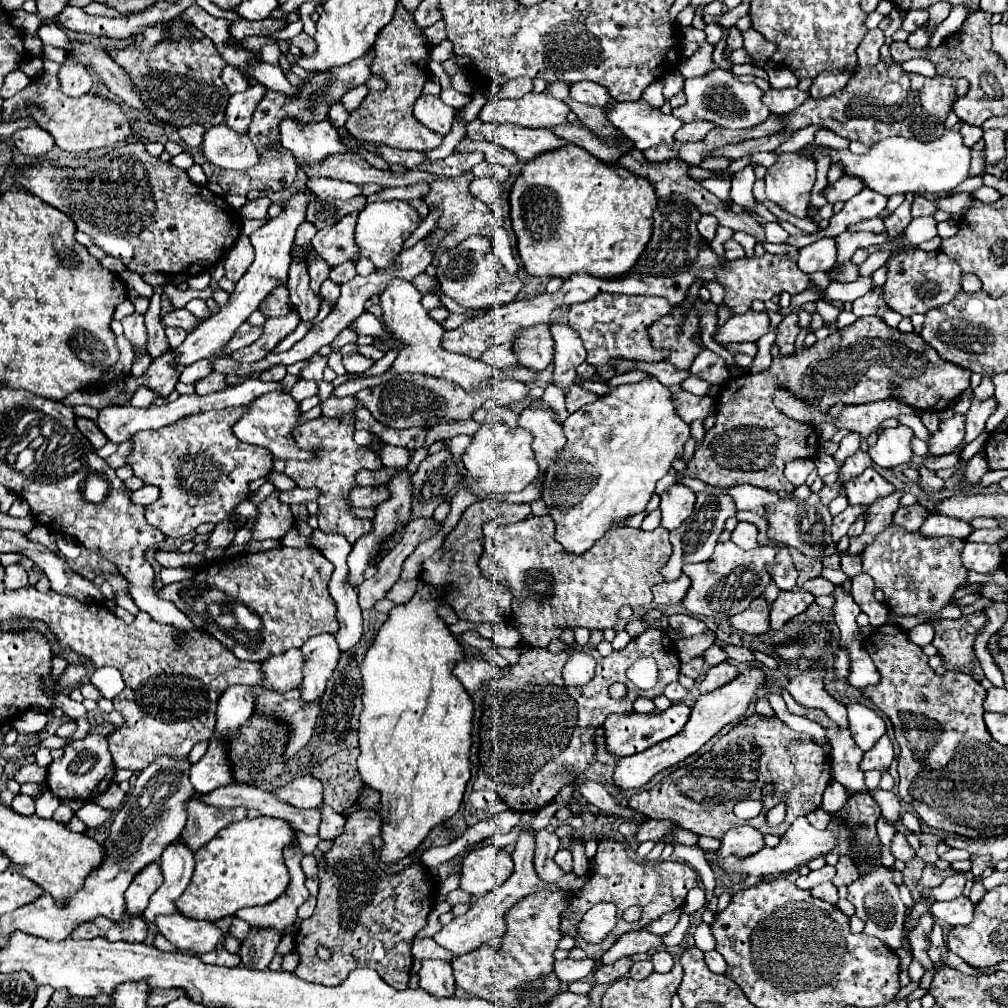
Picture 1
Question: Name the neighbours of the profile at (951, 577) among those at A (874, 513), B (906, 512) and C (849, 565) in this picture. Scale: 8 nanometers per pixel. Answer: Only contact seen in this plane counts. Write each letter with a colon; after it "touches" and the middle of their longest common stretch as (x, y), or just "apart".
A: touches (874, 537)
B: touches (905, 527)
C: touches (861, 562)

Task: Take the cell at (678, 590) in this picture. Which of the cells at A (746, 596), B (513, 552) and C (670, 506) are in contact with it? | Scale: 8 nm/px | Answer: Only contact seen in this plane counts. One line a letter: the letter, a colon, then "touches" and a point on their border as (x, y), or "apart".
A: touches (688, 586)
B: touches (651, 589)
C: apart

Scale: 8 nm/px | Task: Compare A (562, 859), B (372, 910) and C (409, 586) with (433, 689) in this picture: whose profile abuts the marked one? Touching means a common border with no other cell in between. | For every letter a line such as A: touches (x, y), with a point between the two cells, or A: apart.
A: apart
B: touches (380, 821)
C: touches (411, 597)

